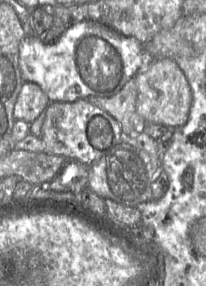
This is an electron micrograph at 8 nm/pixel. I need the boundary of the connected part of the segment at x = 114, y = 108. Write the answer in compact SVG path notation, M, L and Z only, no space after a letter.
M135 77L131 78L113 96L91 96L82 99L87 99L113 116L119 122L124 133L137 135L144 132L146 121L136 110L137 87Z

